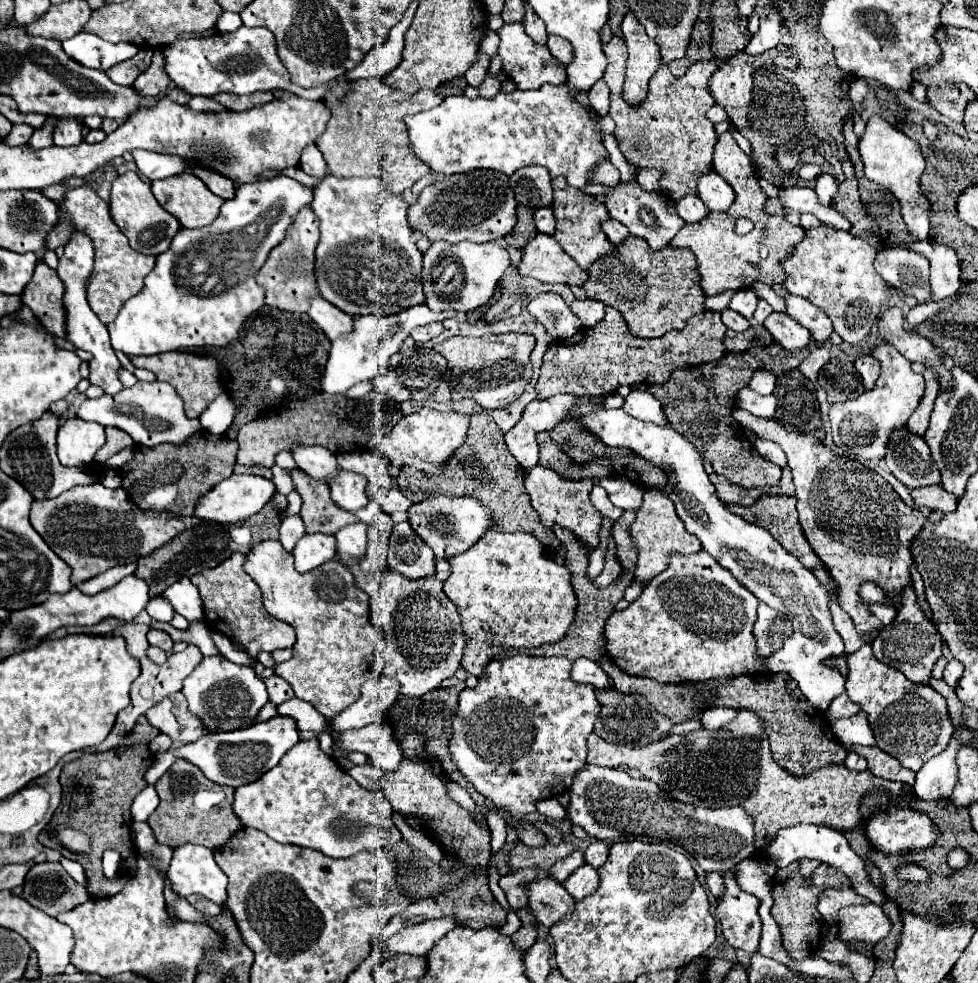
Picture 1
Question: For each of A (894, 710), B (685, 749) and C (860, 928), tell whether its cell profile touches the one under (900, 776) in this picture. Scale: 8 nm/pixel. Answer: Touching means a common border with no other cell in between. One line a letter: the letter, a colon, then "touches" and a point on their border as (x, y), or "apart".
A: touches (894, 758)
B: touches (885, 778)
C: apart

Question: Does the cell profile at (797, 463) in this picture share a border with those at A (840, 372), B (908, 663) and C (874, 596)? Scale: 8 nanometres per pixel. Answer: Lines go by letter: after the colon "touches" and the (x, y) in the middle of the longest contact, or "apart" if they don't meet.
A: apart
B: touches (896, 611)
C: touches (874, 584)

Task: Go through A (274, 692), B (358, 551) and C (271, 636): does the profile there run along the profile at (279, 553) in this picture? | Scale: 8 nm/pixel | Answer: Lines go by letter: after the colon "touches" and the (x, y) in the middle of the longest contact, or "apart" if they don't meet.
A: touches (287, 681)
B: touches (341, 562)
C: touches (262, 602)

